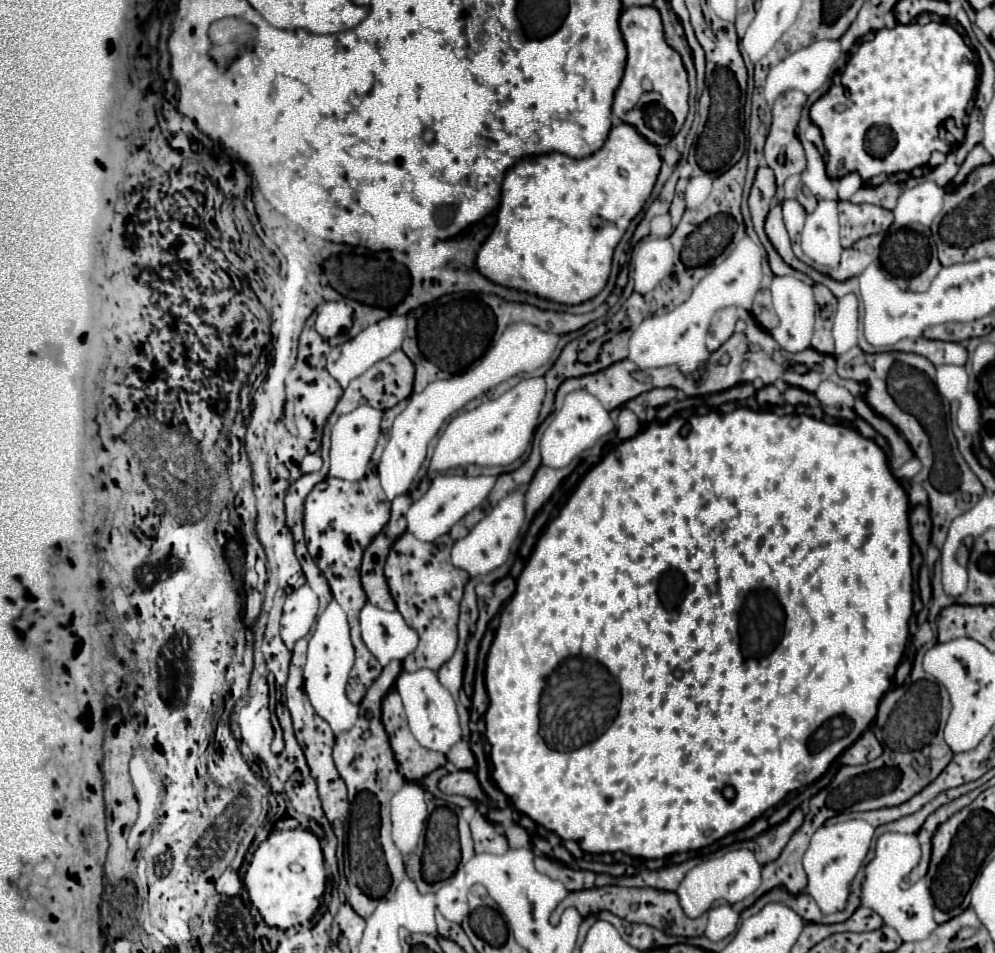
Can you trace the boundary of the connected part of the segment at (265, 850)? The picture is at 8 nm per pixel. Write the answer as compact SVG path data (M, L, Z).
M309 830L273 832L255 850L243 876L251 904L269 926L289 930L307 922L319 908L325 892L325 864L319 838Z

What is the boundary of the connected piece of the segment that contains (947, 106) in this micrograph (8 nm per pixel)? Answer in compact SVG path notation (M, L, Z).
M897 24L895 28L883 28L875 34L873 40L863 42L859 50L851 56L839 86L831 86L813 106L811 120L823 132L825 148L829 152L827 174L831 178L841 178L849 172L859 172L863 180L869 180L877 174L895 174L911 172L917 166L927 164L935 150L949 152L955 144L955 138L947 132L939 136L939 124L947 118L953 118L961 128L969 100L975 94L977 86L977 66L971 62L973 50L965 44L963 36L943 24Z

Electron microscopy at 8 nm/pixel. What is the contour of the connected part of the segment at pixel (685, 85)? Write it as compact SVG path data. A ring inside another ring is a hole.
M653 6L625 8L621 18L621 32L627 44L627 66L625 76L615 92L613 112L627 124L635 126L641 136L645 136L651 144L663 146L667 144L683 126L689 112L689 82L687 70L679 52L675 52L663 34L661 14ZM643 78L651 80L651 90L645 92L641 82ZM647 94L647 96L645 96Z

